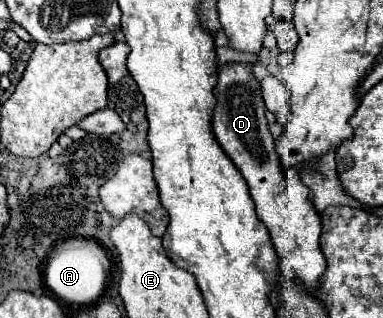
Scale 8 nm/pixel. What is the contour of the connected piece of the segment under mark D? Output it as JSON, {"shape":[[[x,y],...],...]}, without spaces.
{"shape":[[[225,65],[219,73],[215,99],[215,139],[245,177],[251,197],[255,201],[257,217],[269,229],[271,241],[281,257],[283,267],[287,265],[303,281],[303,285],[313,291],[321,273],[325,271],[325,257],[319,249],[321,219],[309,199],[309,187],[301,183],[299,171],[291,168],[286,171],[281,169],[281,157],[277,157],[275,139],[267,127],[259,81],[251,75],[251,65]]]}

